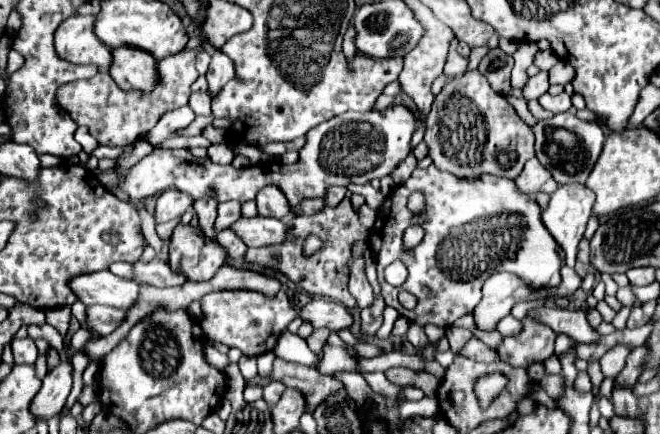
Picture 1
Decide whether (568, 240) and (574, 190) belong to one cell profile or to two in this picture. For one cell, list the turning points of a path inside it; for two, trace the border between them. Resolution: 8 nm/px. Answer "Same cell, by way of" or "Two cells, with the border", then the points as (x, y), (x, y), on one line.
Same cell, by way of (570, 215)

